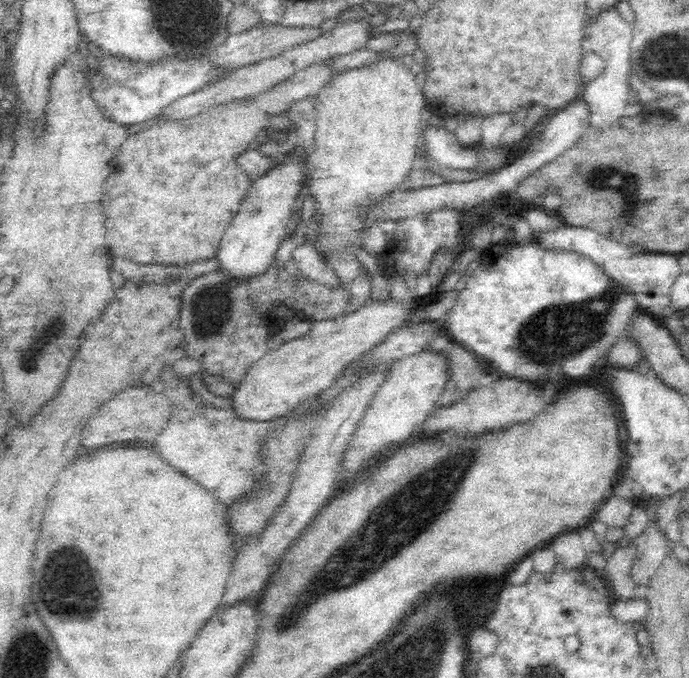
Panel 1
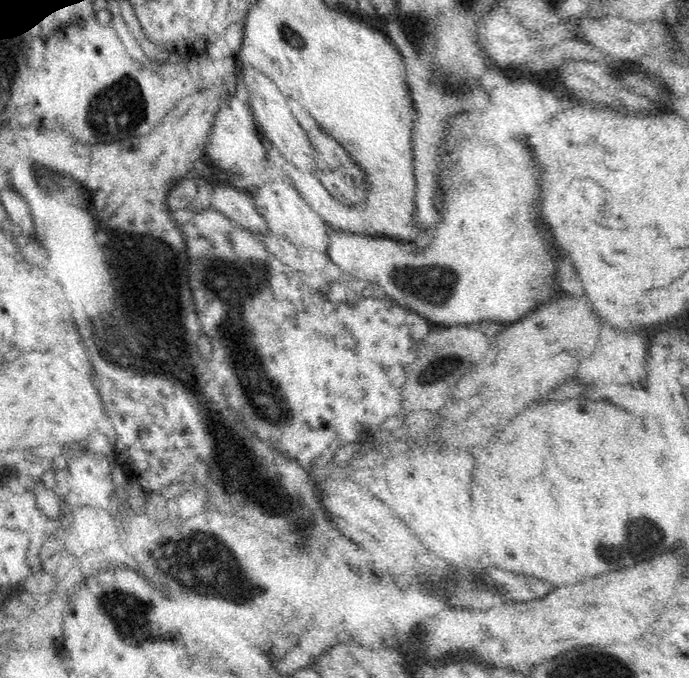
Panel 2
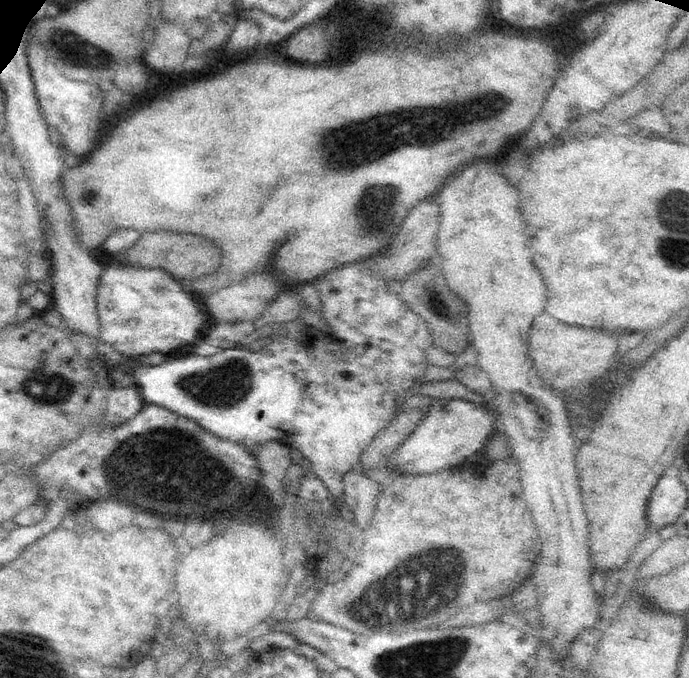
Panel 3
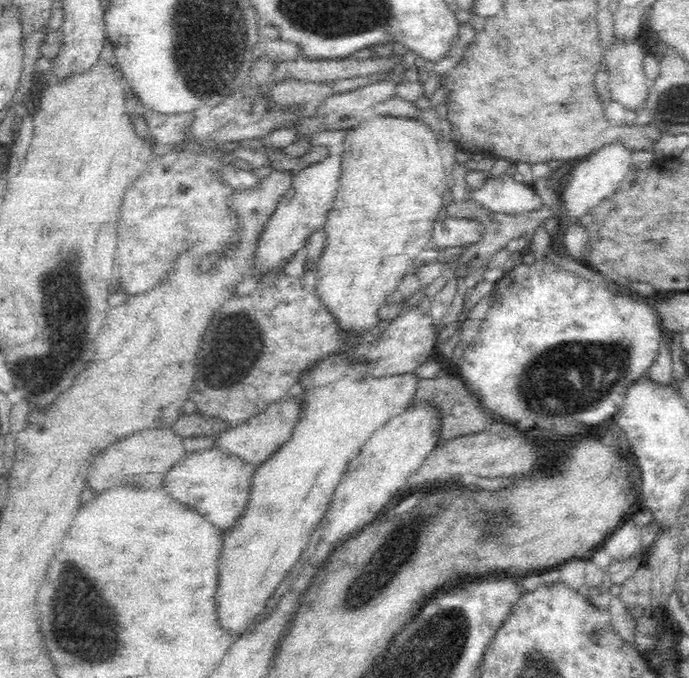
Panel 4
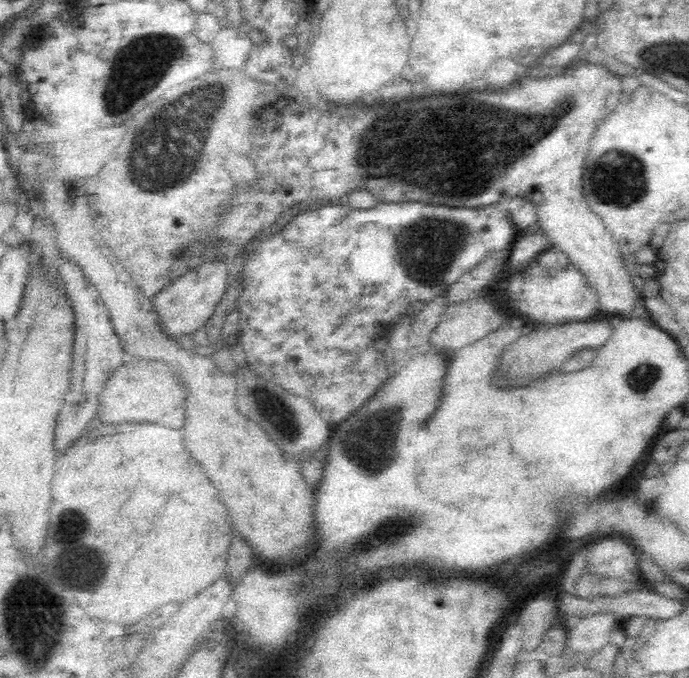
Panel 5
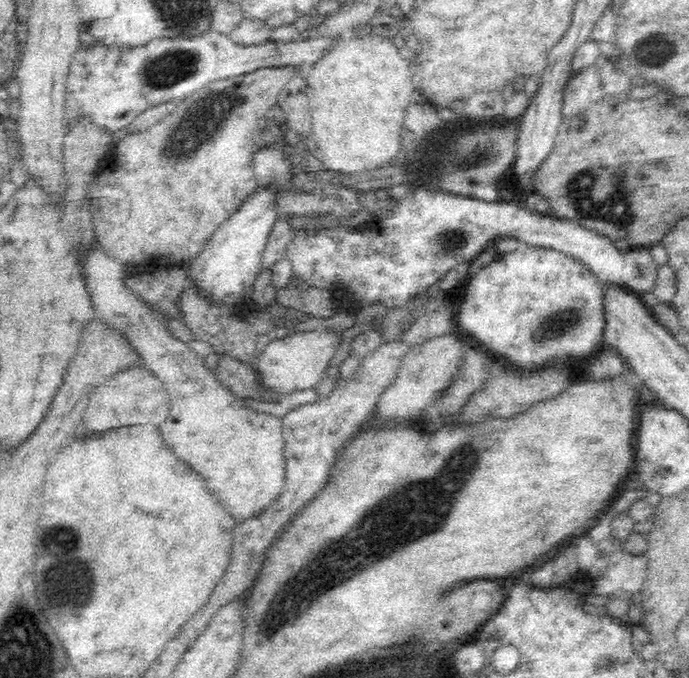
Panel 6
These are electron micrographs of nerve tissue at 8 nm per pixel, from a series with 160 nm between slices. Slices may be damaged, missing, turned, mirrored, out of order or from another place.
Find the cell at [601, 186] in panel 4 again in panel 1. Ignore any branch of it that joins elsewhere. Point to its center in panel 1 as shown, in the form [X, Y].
[608, 96]

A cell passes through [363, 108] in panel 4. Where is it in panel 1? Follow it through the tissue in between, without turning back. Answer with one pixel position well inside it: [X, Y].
[175, 188]

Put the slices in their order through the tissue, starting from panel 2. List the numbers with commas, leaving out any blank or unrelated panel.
2, 5, 3, 6, 1, 4

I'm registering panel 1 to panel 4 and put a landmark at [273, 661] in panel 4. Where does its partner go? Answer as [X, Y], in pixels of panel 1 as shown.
[269, 623]

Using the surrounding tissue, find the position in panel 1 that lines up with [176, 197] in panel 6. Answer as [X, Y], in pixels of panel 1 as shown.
[178, 200]

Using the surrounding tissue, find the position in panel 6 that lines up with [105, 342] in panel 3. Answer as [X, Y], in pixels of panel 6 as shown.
[564, 246]

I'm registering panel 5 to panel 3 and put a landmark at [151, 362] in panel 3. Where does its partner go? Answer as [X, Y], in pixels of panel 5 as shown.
[517, 247]

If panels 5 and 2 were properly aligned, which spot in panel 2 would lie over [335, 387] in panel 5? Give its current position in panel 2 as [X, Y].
[393, 331]

